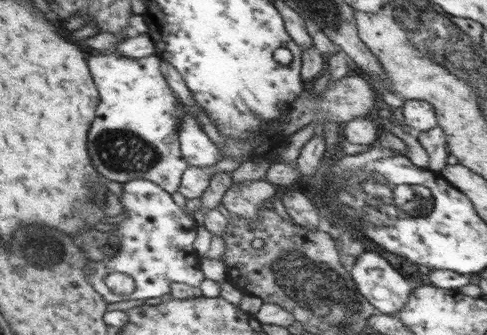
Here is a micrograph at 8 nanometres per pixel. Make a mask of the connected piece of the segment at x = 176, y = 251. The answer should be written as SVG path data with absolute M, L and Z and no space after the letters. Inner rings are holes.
M143 178L135 179L133 182L127 182L123 183L123 192L121 192L121 205L123 205L123 216L125 216L125 220L121 220L119 224L117 224L117 228L113 231L117 237L119 237L119 241L121 241L121 250L115 254L115 256L109 256L109 258L105 258L101 261L91 261L90 263L86 264L86 267L84 268L84 274L86 274L86 280L87 282L103 297L103 300L106 302L106 304L112 303L112 302L123 302L124 300L147 300L147 298L164 298L170 296L170 288L171 288L171 282L183 282L185 284L189 284L191 286L198 286L203 282L204 280L204 274L202 271L202 268L200 267L200 255L198 255L195 251L195 248L193 248L193 243L195 242L195 239L197 237L197 223L195 222L193 216L189 216L175 202L172 200L169 193L167 193L165 190L163 190L162 187L159 187L157 184L154 184L153 182L150 182L149 180L145 180ZM113 272L123 272L123 274L128 274L133 278L135 282L135 289L133 292L129 295L120 295L115 294L111 292L107 285L104 283L104 279L108 274L113 274Z

